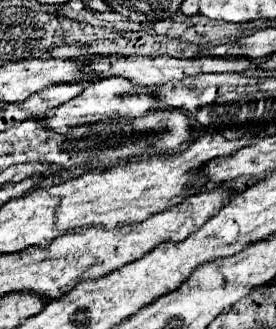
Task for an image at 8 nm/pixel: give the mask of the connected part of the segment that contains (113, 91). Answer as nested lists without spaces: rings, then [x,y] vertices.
[[[125,78],[95,80],[77,98],[69,100],[67,104],[63,104],[39,118],[43,120],[43,124],[47,128],[51,128],[55,132],[63,132],[63,134],[69,128],[79,126],[79,124],[95,124],[95,122],[115,120],[115,118],[137,118],[137,116],[143,116],[145,112],[149,112],[157,104],[157,96],[153,96],[151,88],[147,88],[147,92],[143,92],[143,94],[135,94],[133,90],[135,90],[135,86]]]

